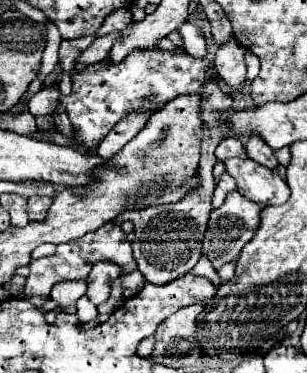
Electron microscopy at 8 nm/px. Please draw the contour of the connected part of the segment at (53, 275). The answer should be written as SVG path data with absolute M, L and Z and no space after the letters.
M106 223L100 229L86 233L86 237L74 239L70 243L62 243L58 245L56 253L52 257L44 257L44 259L34 259L30 261L30 275L26 279L26 287L24 287L24 295L32 297L32 295L40 295L40 297L48 297L52 285L60 283L60 281L74 281L74 279L86 279L90 273L92 263L96 261L112 261L116 265L122 267L122 273L132 273L138 269L134 257L132 257L132 243L126 239L126 233L114 225L114 223Z

